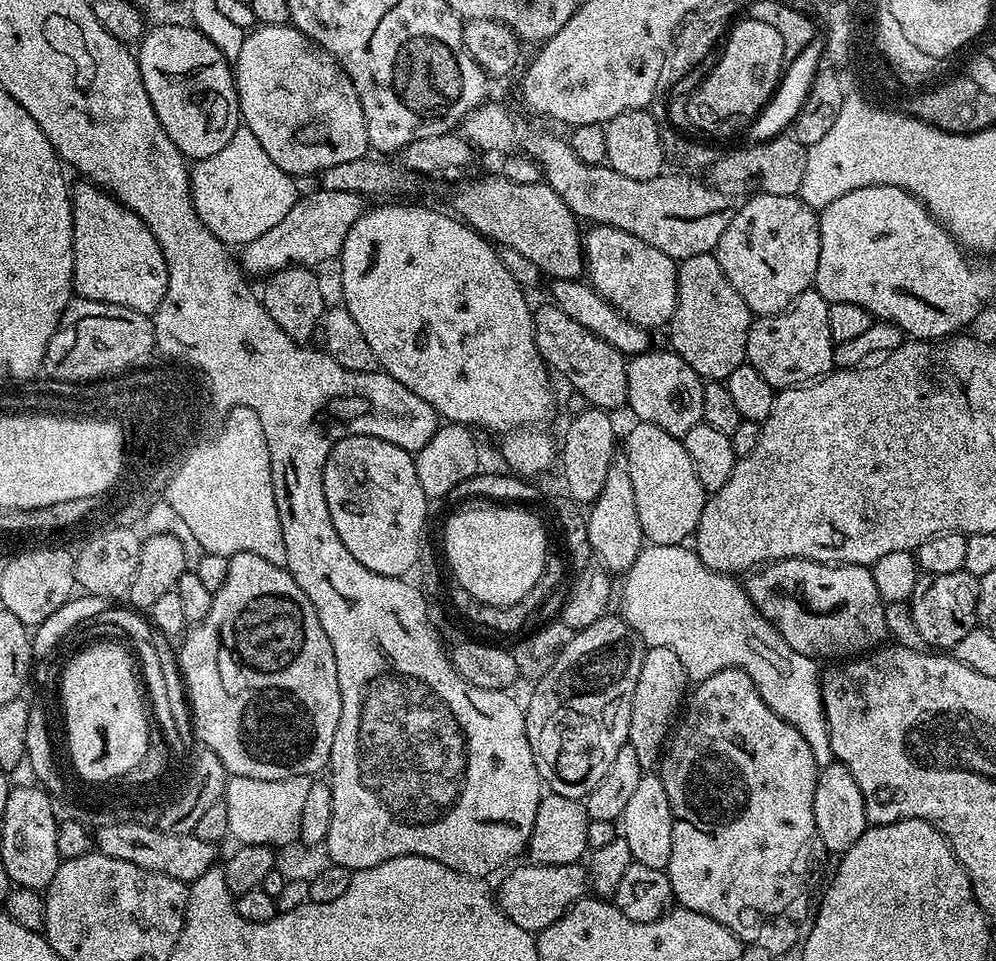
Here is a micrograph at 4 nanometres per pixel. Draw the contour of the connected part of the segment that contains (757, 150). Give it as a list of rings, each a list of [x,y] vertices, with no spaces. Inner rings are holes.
[[[781,134],[772,140],[749,143],[747,147],[740,148],[737,152],[730,153],[729,156],[721,155],[717,159],[710,169],[710,175],[712,175],[713,180],[711,183],[713,185],[721,184],[724,188],[744,188],[749,184],[750,187],[756,188],[752,190],[766,196],[794,196],[799,193],[802,186],[802,174],[806,174],[808,149],[805,145],[799,144],[791,134]]]

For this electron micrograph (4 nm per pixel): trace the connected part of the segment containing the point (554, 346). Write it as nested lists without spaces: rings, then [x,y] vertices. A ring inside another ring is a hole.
[[[545,302],[539,309],[532,313],[532,325],[534,326],[534,342],[538,346],[538,354],[548,365],[553,373],[568,379],[568,384],[584,399],[591,407],[613,410],[612,408],[623,409],[628,402],[628,391],[626,390],[626,370],[628,365],[624,353],[614,346],[610,346],[600,336],[590,334],[586,326],[574,322],[570,314],[558,310],[558,306],[551,302]]]

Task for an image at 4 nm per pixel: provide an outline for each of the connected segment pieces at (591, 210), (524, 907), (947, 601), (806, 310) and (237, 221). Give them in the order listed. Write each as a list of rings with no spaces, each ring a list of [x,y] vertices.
[[[485,102],[473,108],[470,114],[460,124],[459,135],[472,143],[473,149],[484,152],[504,152],[503,154],[523,154],[528,159],[533,160],[540,168],[540,175],[543,183],[549,184],[566,202],[566,206],[581,221],[589,220],[589,225],[595,226],[605,224],[618,230],[626,230],[626,234],[634,234],[634,238],[642,238],[642,242],[650,242],[654,250],[662,250],[671,260],[677,262],[686,258],[694,258],[694,254],[706,254],[712,252],[714,242],[719,240],[724,233],[726,215],[724,216],[724,204],[716,200],[716,196],[711,192],[711,187],[703,188],[700,184],[692,184],[693,177],[688,174],[661,174],[649,180],[639,180],[638,178],[626,178],[626,174],[618,174],[618,170],[609,168],[604,164],[587,164],[582,162],[572,149],[571,143],[560,136],[555,136],[552,132],[547,132],[544,128],[535,128],[532,124],[527,124],[520,116],[515,116],[512,112],[507,112],[500,104]]]
[[[580,862],[575,864],[523,863],[517,868],[509,867],[503,873],[504,881],[501,882],[500,889],[498,887],[495,889],[494,895],[496,903],[506,914],[506,918],[514,922],[514,926],[522,926],[522,930],[535,934],[546,930],[546,926],[558,922],[562,914],[569,912],[585,895],[590,881],[585,865]]]
[[[969,572],[954,574],[920,574],[912,591],[910,607],[914,626],[918,626],[921,641],[932,650],[951,650],[970,630],[978,627],[976,603],[979,579]]]
[[[809,290],[798,294],[798,298],[783,312],[753,319],[746,342],[747,363],[752,364],[766,382],[770,382],[773,390],[795,388],[798,384],[819,380],[833,371],[834,345],[830,338],[828,305],[820,292]]]
[[[243,126],[236,129],[234,138],[230,138],[230,142],[226,142],[226,146],[218,150],[218,154],[210,154],[210,158],[195,161],[191,165],[190,175],[192,201],[198,218],[206,226],[206,230],[214,234],[214,238],[229,246],[243,246],[254,242],[254,238],[262,238],[266,230],[278,226],[278,222],[282,222],[282,218],[290,214],[298,199],[297,181],[287,176],[278,166],[274,166],[274,158],[270,158],[270,154],[262,150],[262,142],[258,142],[251,130]]]

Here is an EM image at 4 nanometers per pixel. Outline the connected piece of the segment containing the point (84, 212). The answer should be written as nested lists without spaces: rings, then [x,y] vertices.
[[[80,182],[71,189],[72,198],[72,286],[77,297],[85,300],[97,300],[107,304],[126,306],[155,314],[168,285],[168,263],[162,254],[162,246],[150,234],[146,222],[138,218],[126,205],[103,188],[91,183]]]

